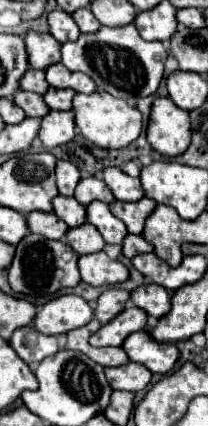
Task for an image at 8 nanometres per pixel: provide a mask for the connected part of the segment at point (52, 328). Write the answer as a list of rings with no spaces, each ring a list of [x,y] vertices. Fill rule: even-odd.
[[[66,294],[66,296],[54,298],[48,304],[40,306],[34,318],[34,328],[42,334],[58,336],[74,328],[86,326],[92,320],[92,316],[94,316],[92,308],[84,298]]]

